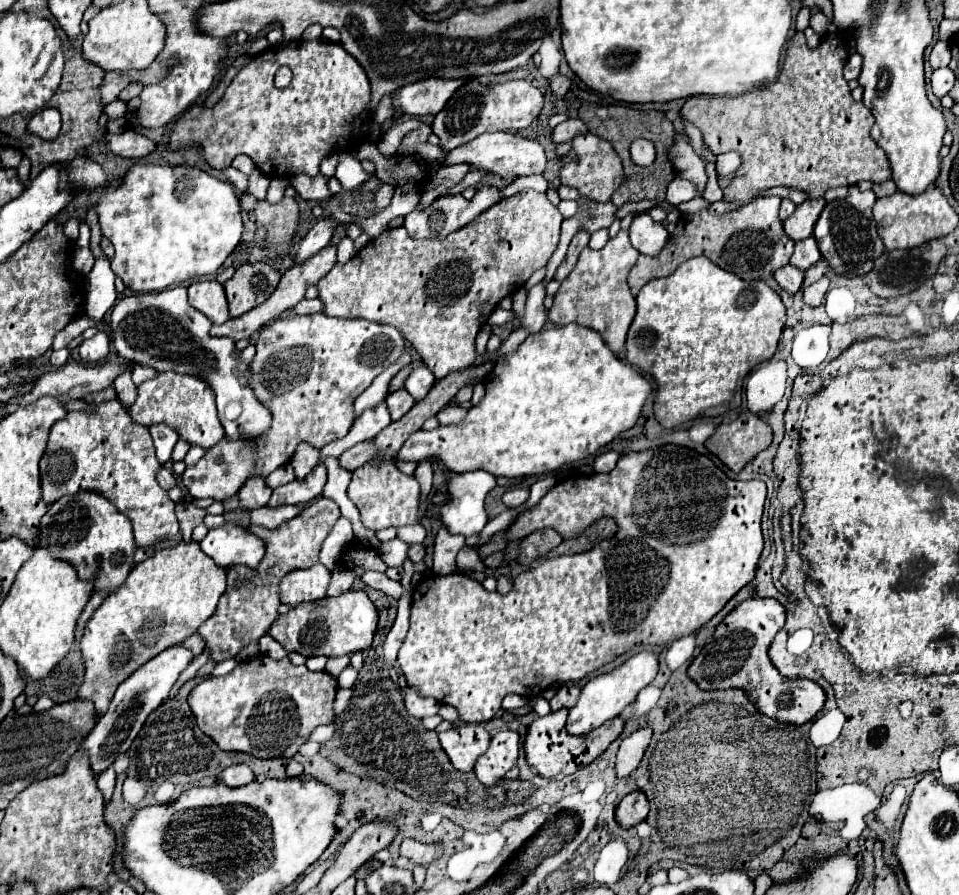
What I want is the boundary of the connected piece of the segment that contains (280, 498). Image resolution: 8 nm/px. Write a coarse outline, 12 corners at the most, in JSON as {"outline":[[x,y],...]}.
{"outline":[[319,464],[303,482],[273,490],[267,506],[308,503],[319,497],[327,470]]}

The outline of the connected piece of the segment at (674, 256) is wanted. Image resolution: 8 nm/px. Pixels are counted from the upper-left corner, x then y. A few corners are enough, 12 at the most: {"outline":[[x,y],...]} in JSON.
{"outline":[[779,196],[721,216],[681,214],[655,258],[629,274],[635,296],[707,256],[743,280],[787,266]]}

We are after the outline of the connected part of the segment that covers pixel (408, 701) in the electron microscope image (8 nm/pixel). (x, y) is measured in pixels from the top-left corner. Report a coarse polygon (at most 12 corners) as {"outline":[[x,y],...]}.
{"outline":[[407,688],[405,706],[415,718],[435,716],[439,702]]}

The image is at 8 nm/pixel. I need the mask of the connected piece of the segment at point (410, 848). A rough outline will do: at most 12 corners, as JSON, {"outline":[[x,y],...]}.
{"outline":[[413,838],[401,842],[401,856],[429,864],[443,854],[441,844]]}

